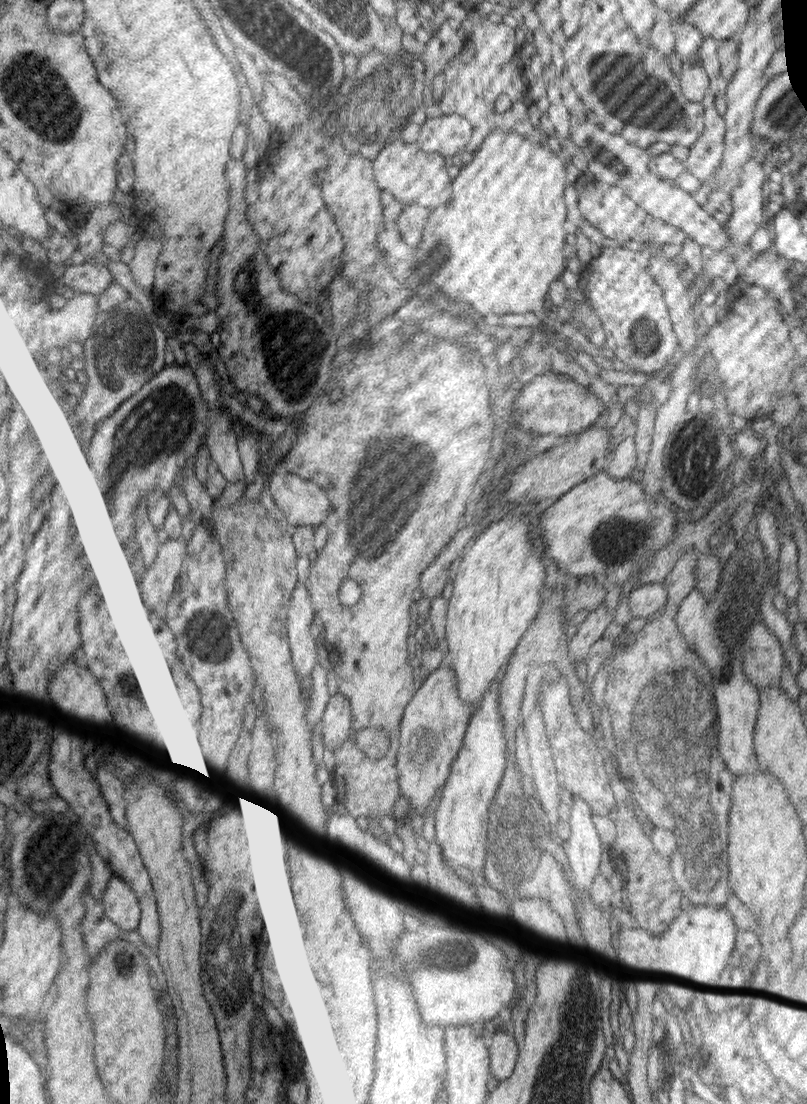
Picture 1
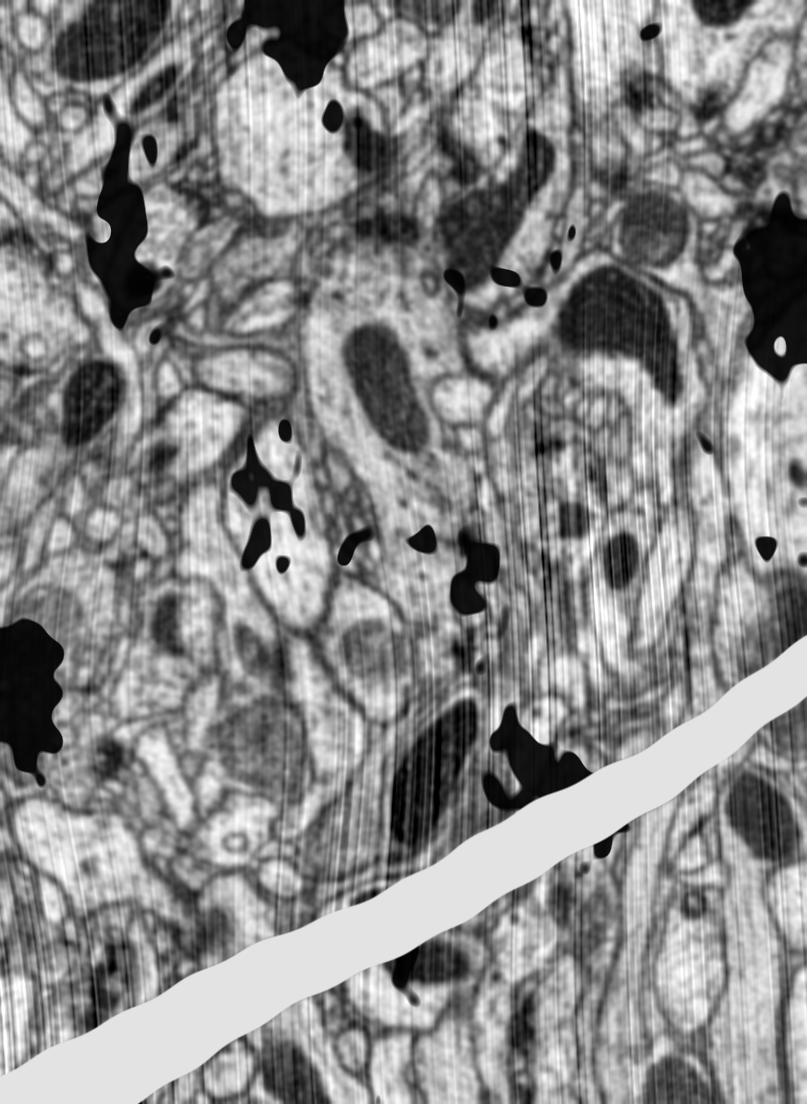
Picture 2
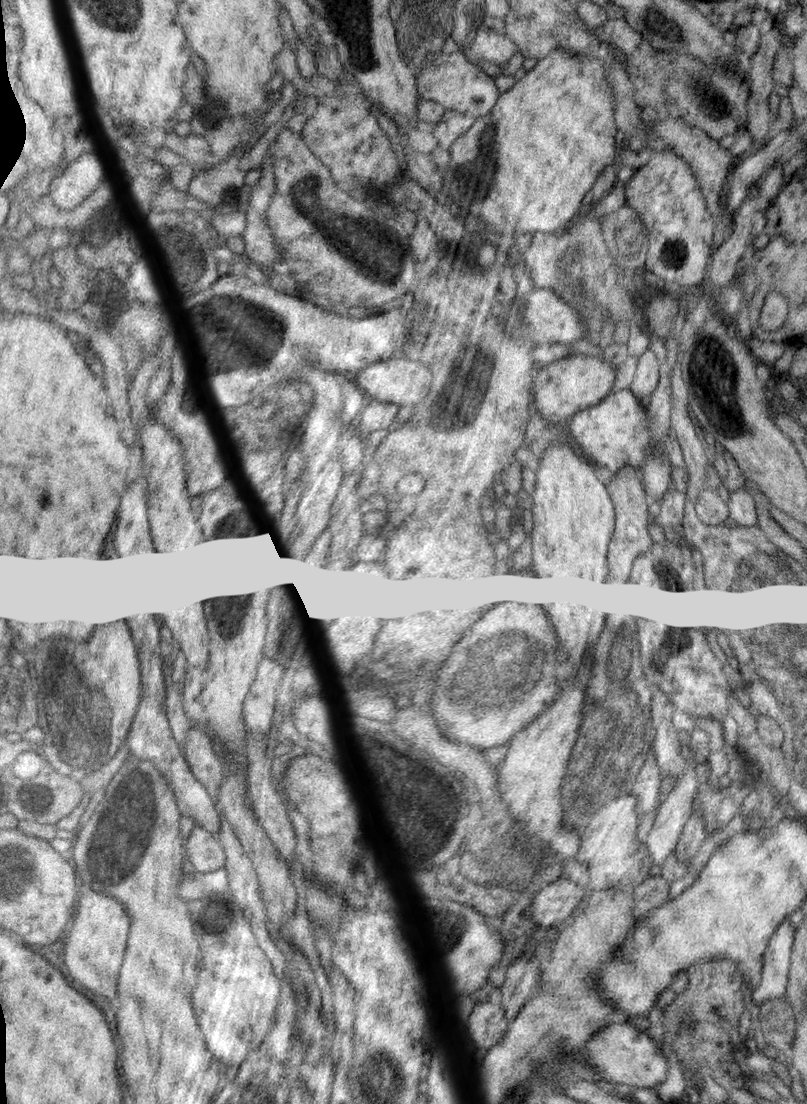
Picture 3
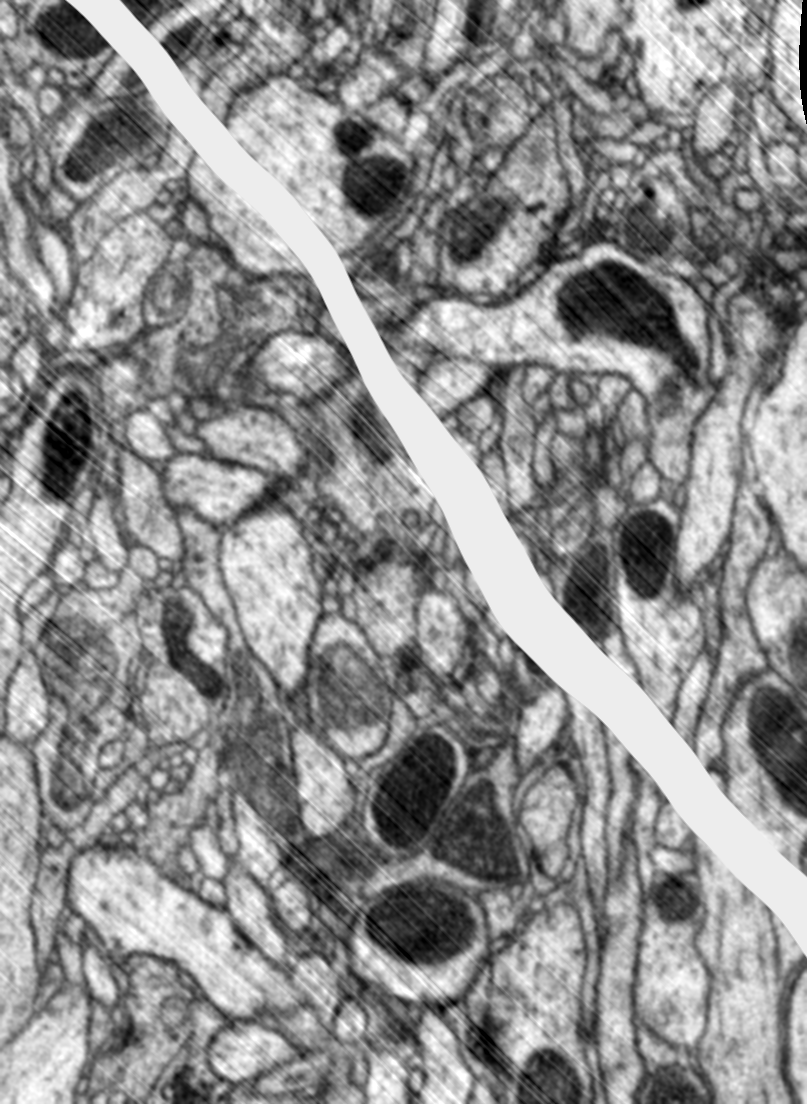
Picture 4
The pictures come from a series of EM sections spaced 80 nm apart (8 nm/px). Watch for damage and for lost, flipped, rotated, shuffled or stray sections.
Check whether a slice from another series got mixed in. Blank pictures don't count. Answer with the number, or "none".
none

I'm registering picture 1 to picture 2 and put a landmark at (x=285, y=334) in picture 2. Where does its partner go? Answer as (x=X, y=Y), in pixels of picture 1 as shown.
(x=508, y=447)

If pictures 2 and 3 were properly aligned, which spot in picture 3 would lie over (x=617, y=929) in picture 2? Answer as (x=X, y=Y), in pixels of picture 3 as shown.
(x=304, y=913)

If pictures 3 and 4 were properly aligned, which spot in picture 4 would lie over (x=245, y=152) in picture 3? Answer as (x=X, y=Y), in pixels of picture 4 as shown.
(x=585, y=119)

